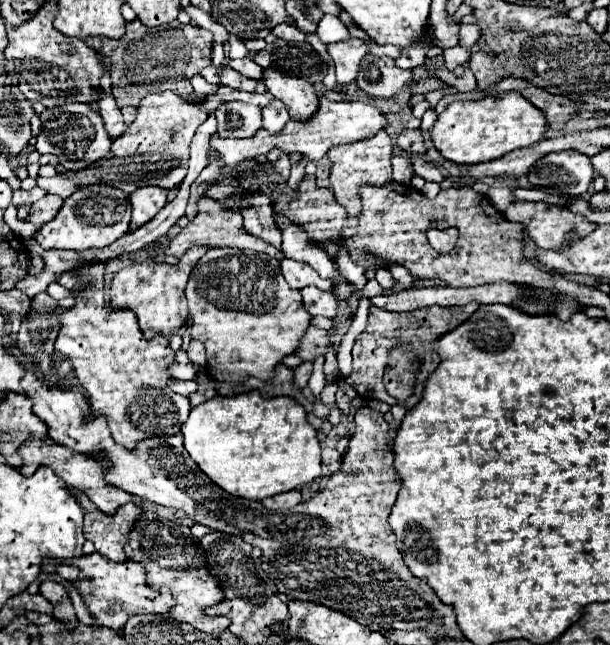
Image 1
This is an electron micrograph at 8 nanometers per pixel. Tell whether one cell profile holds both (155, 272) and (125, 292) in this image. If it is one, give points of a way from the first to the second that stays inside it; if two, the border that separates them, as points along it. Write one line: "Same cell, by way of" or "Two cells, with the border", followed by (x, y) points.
Same cell, by way of (149, 291)

